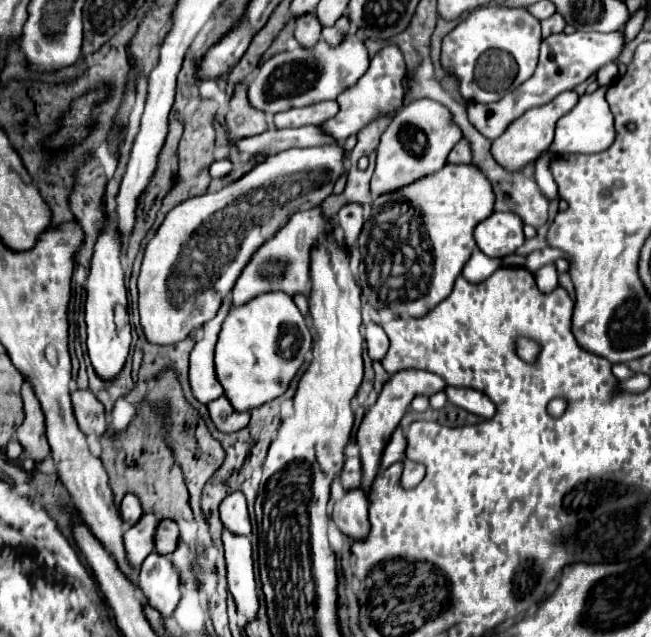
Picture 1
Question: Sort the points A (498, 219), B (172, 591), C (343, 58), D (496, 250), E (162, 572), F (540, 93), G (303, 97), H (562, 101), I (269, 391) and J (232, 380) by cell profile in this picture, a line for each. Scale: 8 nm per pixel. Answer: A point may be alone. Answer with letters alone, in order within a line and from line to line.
A D
B E
C G
F
H
I J

